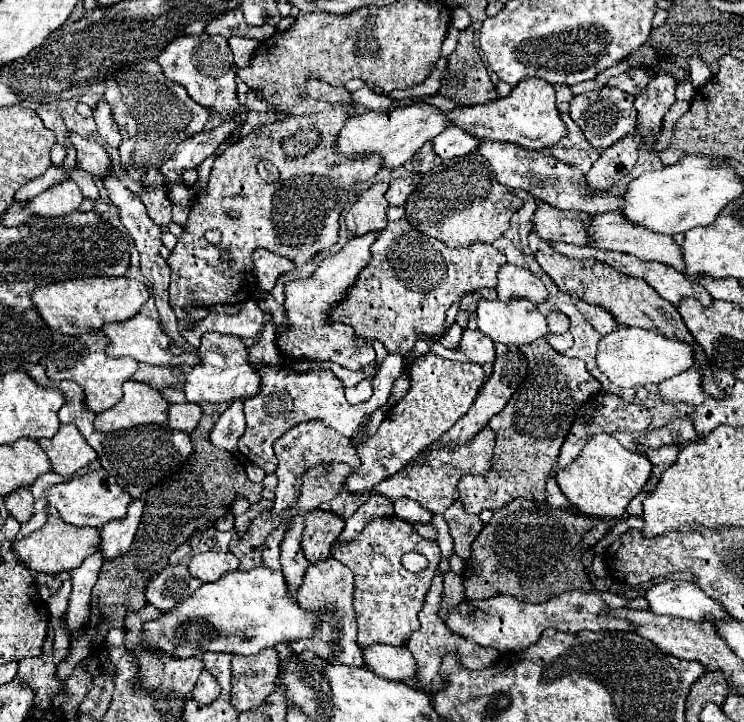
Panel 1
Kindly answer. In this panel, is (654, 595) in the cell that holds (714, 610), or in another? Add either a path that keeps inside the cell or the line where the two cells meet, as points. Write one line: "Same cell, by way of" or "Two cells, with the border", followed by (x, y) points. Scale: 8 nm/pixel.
Same cell, by way of (681, 595), (661, 598)

